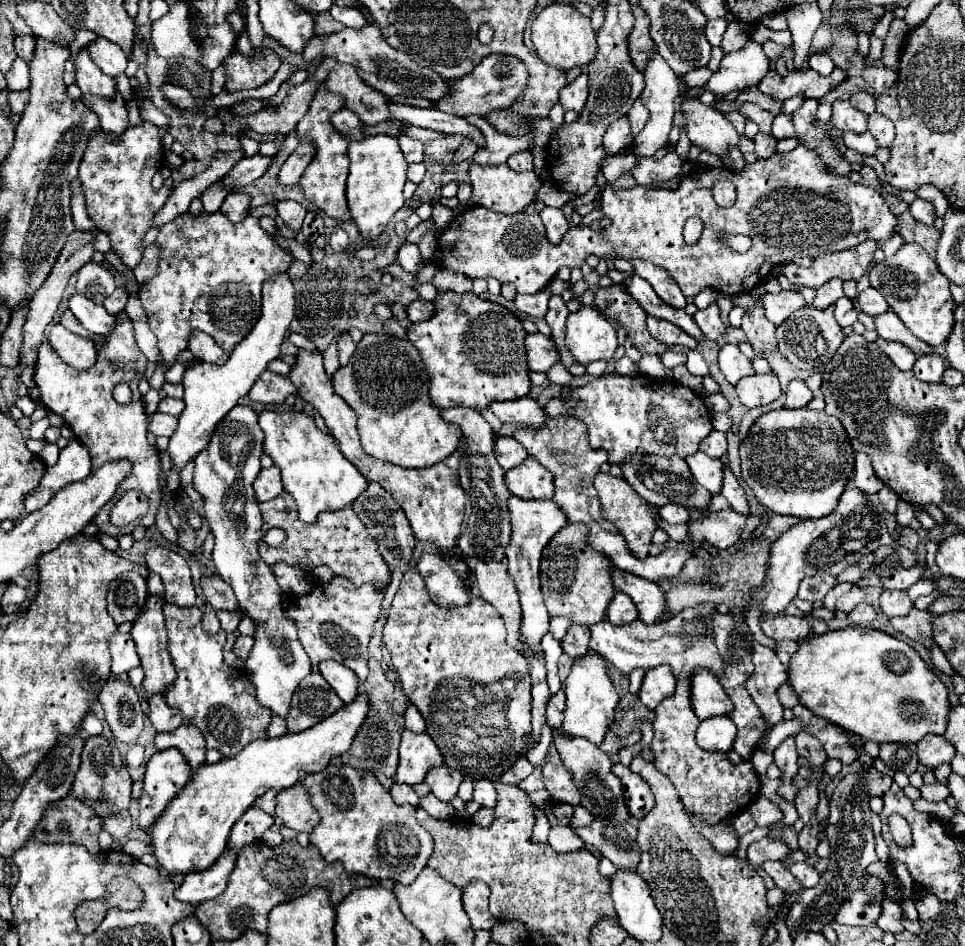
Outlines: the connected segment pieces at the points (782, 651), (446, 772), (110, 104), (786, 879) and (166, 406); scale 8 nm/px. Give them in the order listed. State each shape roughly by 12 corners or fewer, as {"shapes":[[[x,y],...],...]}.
{"shapes":[[[777,642],[775,654],[785,668],[799,648],[797,642]],[[447,766],[427,774],[439,800],[451,802],[459,792],[463,774]],[[119,92],[111,98],[81,96],[99,116],[101,130],[121,136],[129,126]],[[767,862],[761,868],[781,890],[795,894],[801,882],[783,866]],[[163,398],[159,412],[181,416],[185,402]]]}

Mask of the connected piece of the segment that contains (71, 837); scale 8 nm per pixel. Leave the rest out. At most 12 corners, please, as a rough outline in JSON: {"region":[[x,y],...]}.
{"region":[[69,792],[47,806],[39,842],[101,852],[101,818]]}

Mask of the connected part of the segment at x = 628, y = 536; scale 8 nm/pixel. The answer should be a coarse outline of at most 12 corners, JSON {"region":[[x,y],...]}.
{"region":[[611,474],[595,476],[601,514],[629,552],[649,556],[649,506]]}

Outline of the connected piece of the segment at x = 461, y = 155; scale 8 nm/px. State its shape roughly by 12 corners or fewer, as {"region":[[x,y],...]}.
{"region":[[463,140],[455,150],[451,164],[469,160],[475,154],[475,144]]}

